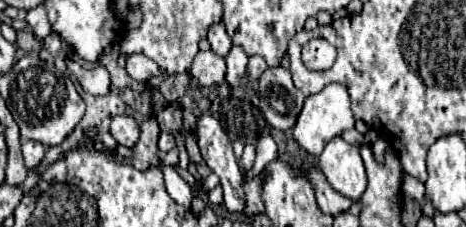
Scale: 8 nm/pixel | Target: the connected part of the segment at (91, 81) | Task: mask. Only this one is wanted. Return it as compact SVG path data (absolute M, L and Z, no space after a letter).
M71 55L65 57L65 63L67 67L71 69L71 73L79 79L81 87L91 93L91 95L105 95L109 93L109 73L105 67L101 65L95 65L93 69L89 69L89 65L83 65L83 63L77 63Z

